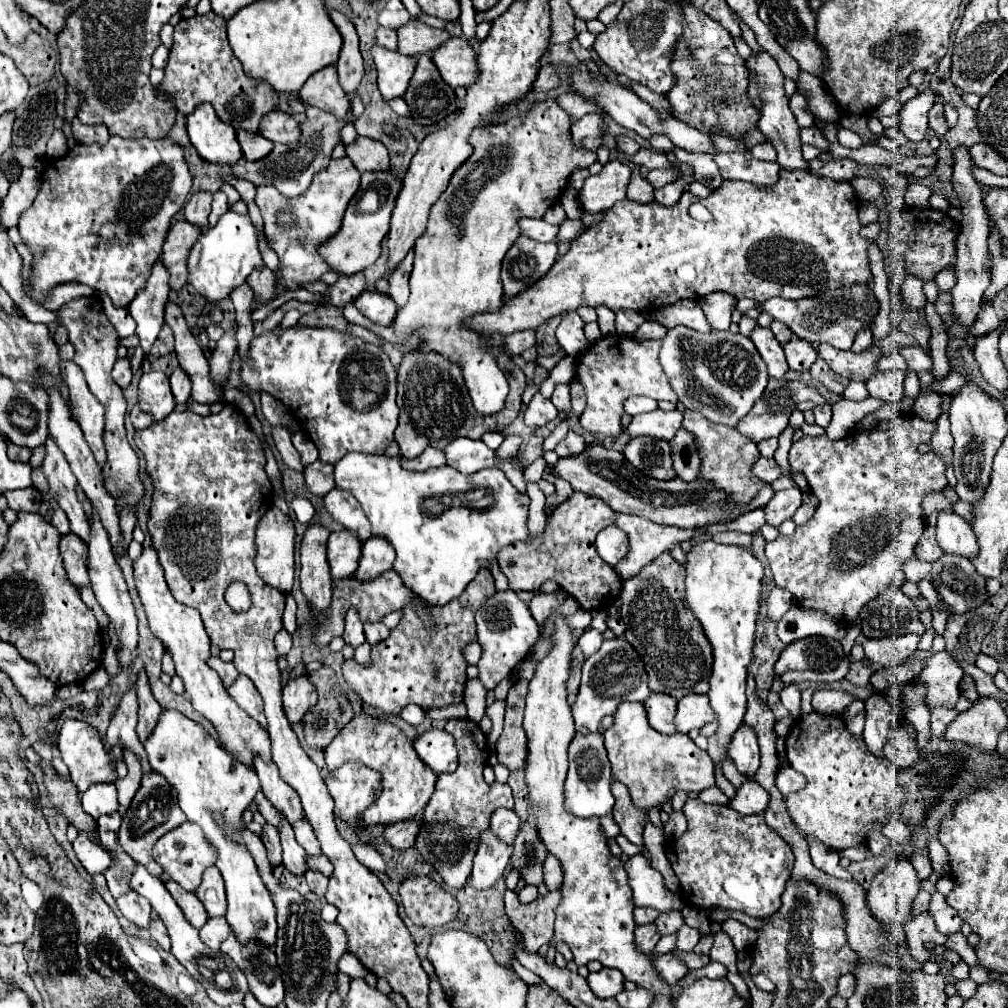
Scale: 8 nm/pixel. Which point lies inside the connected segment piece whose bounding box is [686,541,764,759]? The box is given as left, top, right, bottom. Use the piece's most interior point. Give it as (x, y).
(722, 582)

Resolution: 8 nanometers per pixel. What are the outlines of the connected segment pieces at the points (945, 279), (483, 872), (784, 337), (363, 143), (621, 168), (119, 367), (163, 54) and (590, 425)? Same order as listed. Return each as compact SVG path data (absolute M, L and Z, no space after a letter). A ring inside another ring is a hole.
M955 265L940 271L934 280L940 292L951 290L956 284Z
M486 829L480 837L480 845L474 857L470 885L476 891L492 889L494 883L502 877L508 861L510 861L510 847L500 845L500 841L492 837L492 831Z
M774 321L772 325L770 325L770 329L772 329L772 333L774 333L774 337L784 345L788 339L792 339L792 331L784 325L784 323L778 323L778 321Z
M356 137L354 143L346 145L346 155L352 159L360 173L364 171L380 171L390 167L386 147L370 137Z
M618 159L608 161L598 175L590 175L580 191L580 203L586 213L602 213L614 203L626 199L630 167Z
M118 359L118 361L114 363L114 369L112 369L112 379L114 379L120 387L126 387L132 377L133 373L130 365L128 365L128 359Z
M160 45L160 47L154 51L154 55L152 55L152 65L154 65L156 69L164 69L166 63L168 63L168 49L166 49L164 45Z
M606 335L594 341L584 353L582 361L576 361L574 379L584 385L588 415L580 415L580 425L588 433L598 433L606 437L618 437L622 433L620 417L624 413L624 401L628 397L652 397L656 401L664 399L676 403L676 393L668 387L668 379L658 363L660 341L638 341L626 335ZM594 379L600 383L594 385Z

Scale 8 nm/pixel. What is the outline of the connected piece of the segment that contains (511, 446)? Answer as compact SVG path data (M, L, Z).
M510 435L510 437L506 437L506 441L502 443L502 447L496 449L496 453L498 453L500 457L512 457L512 455L516 455L518 445L520 445L520 437Z

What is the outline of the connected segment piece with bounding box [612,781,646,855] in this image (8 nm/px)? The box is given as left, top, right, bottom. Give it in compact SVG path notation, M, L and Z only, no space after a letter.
M618 781L612 783L612 795L616 799L614 805L614 821L618 823L622 835L640 847L640 853L646 855L646 847L642 841L642 829L646 825L646 813L640 813L640 809L634 809L632 799L628 797L628 787L620 785Z

